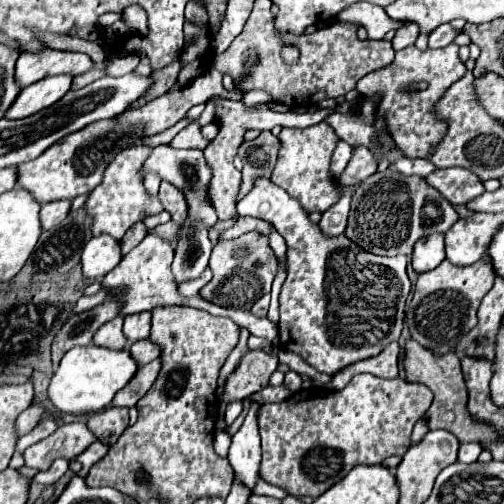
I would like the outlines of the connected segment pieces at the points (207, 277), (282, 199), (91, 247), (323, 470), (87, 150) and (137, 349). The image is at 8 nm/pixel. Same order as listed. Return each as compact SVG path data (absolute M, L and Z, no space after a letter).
M209 267L206 268L202 276L198 279L189 280L179 285L179 293L184 297L192 297L205 286L212 278L212 273Z
M257 179L253 191L237 203L239 215L249 215L271 223L279 235L287 241L287 261L289 273L279 295L279 339L281 349L301 355L311 367L321 373L333 375L343 367L355 363L357 359L367 359L379 355L387 343L397 341L403 329L403 309L411 289L407 277L407 259L399 257L379 257L369 251L363 251L345 235L327 237L321 233L319 225L309 219L309 213L303 211L301 203L293 199L287 191L273 185L269 179Z
M101 233L97 237L91 237L89 243L83 249L83 275L89 279L101 279L105 277L113 267L119 265L123 259L121 245L117 239L113 239L107 233Z
M355 375L341 391L311 387L293 393L283 403L261 405L257 415L262 447L260 476L263 481L285 489L293 497L311 495L315 499L343 479L355 465L379 465L391 455L405 455L411 447L413 425L425 415L431 401L433 395L427 387L407 383L403 377L375 379L373 375Z
M209 67L193 83L189 83L185 87L185 91L165 93L153 101L139 105L139 107L129 107L125 113L117 115L115 119L95 121L95 123L83 127L81 131L75 131L75 133L63 137L59 143L53 143L39 159L27 161L17 167L19 169L17 185L31 191L39 203L51 203L51 201L59 201L59 199L75 199L83 193L93 191L103 181L103 173L107 169L107 163L111 163L121 149L135 145L143 137L157 135L157 133L173 127L179 119L183 119L187 115L187 111L193 105L207 103L213 97L241 101L243 93L245 91L239 91L239 89L227 91L221 83L221 73L213 67Z
M141 339L141 341L135 341L131 347L129 347L131 355L135 355L135 359L139 359L139 365L145 365L149 363L151 359L157 359L161 355L161 347L155 345L151 339Z

